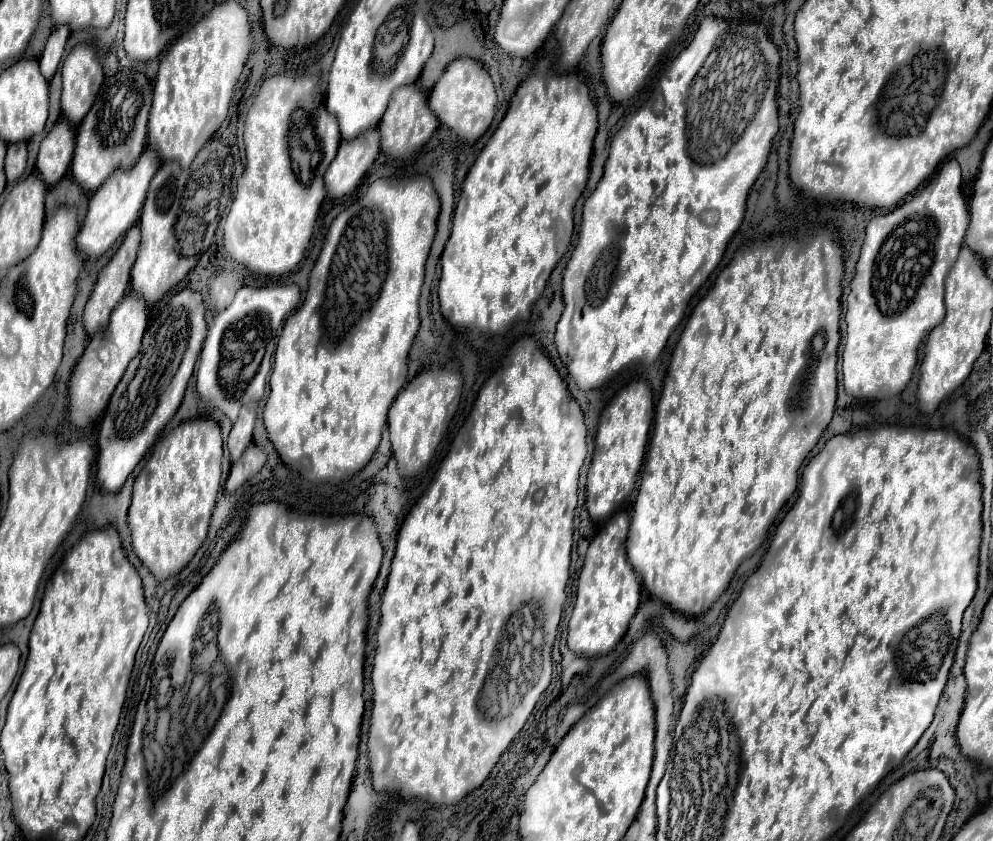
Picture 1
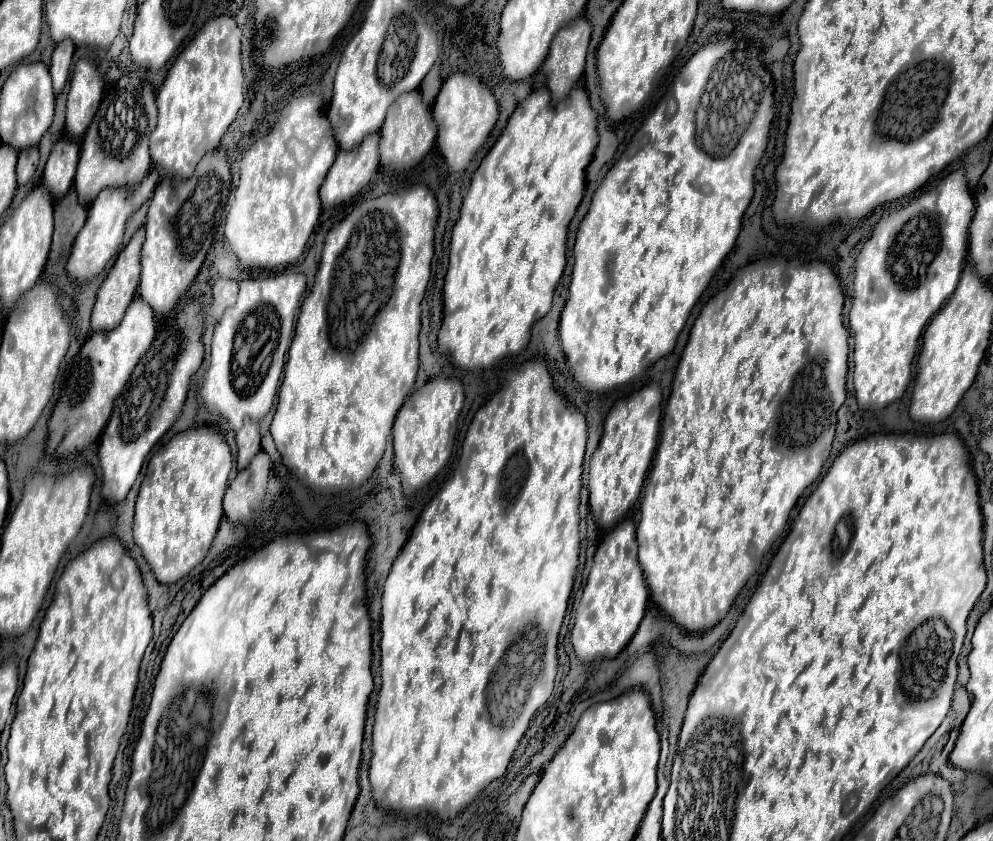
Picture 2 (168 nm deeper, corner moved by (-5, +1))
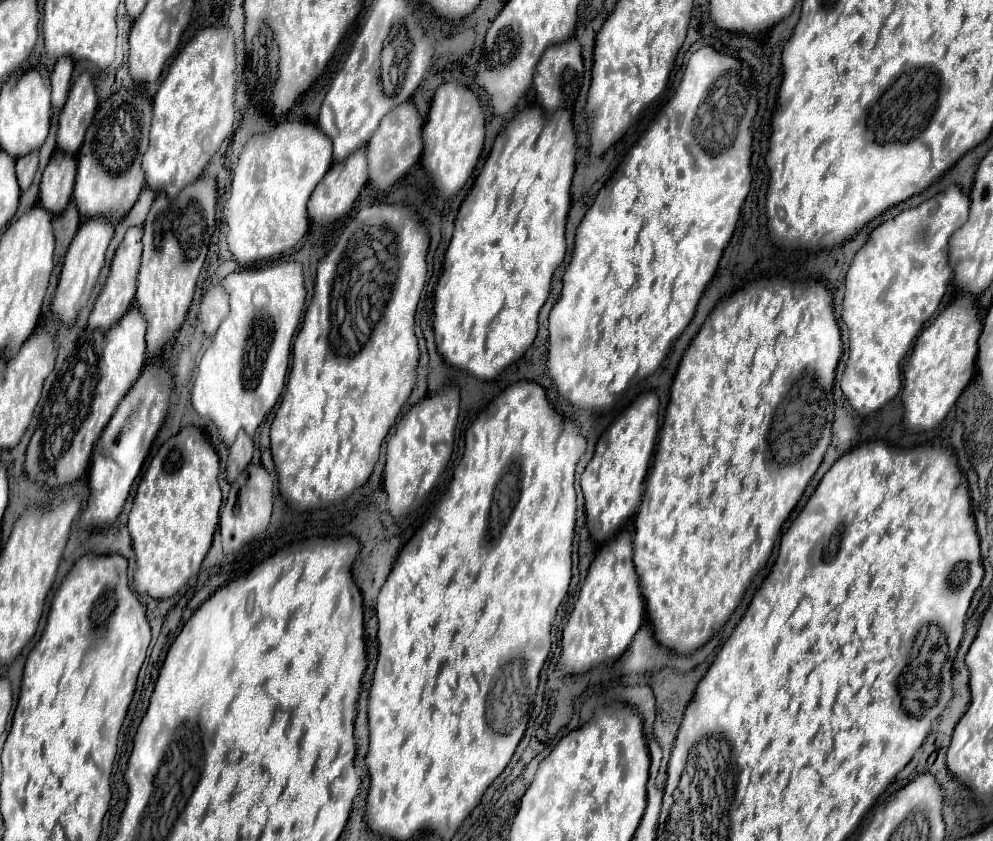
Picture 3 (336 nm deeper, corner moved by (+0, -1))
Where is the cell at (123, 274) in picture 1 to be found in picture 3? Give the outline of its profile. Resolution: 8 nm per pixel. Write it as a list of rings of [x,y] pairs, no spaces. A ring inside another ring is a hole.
[[[129,228],[123,242],[119,244],[115,258],[111,262],[111,272],[109,278],[91,310],[89,316],[89,328],[97,328],[97,330],[109,330],[115,322],[121,320],[121,316],[131,308],[133,298],[135,298],[135,288],[137,288],[137,272],[139,272],[139,264],[141,264],[141,236],[143,236],[143,228]]]

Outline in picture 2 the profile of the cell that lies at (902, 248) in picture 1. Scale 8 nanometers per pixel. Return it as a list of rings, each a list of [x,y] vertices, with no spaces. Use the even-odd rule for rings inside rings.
[[[958,168],[950,172],[938,186],[922,192],[910,204],[882,216],[872,230],[870,240],[864,244],[856,258],[854,272],[854,302],[850,310],[850,328],[854,332],[854,392],[858,406],[884,408],[904,396],[910,376],[912,360],[916,356],[918,338],[948,302],[956,290],[960,272],[966,262],[968,250],[968,226],[972,222],[974,202],[968,194],[966,170]]]

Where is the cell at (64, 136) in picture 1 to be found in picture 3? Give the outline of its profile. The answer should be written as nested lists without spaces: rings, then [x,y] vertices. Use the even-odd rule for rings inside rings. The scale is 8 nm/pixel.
[[[55,152],[43,172],[39,200],[41,206],[51,214],[61,214],[73,194],[75,184],[75,170],[77,170],[77,158],[71,154]]]

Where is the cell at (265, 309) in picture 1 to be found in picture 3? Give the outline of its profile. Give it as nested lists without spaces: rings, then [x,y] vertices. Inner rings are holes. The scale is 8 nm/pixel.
[[[275,262],[271,266],[257,270],[239,270],[229,274],[221,284],[229,294],[231,310],[223,320],[223,324],[219,326],[217,334],[213,336],[211,346],[205,350],[201,358],[199,374],[191,390],[191,404],[199,416],[211,418],[215,422],[221,440],[227,446],[231,446],[239,430],[245,430],[249,436],[257,432],[259,424],[271,412],[271,408],[277,404],[283,392],[289,370],[293,336],[305,310],[307,292],[303,286],[303,268],[299,262]]]

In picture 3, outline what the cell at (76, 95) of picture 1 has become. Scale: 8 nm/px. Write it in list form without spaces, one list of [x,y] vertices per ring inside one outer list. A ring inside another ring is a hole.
[[[83,72],[71,86],[65,108],[59,114],[57,130],[57,148],[65,154],[77,154],[85,132],[97,110],[97,94],[91,82],[91,76]]]

